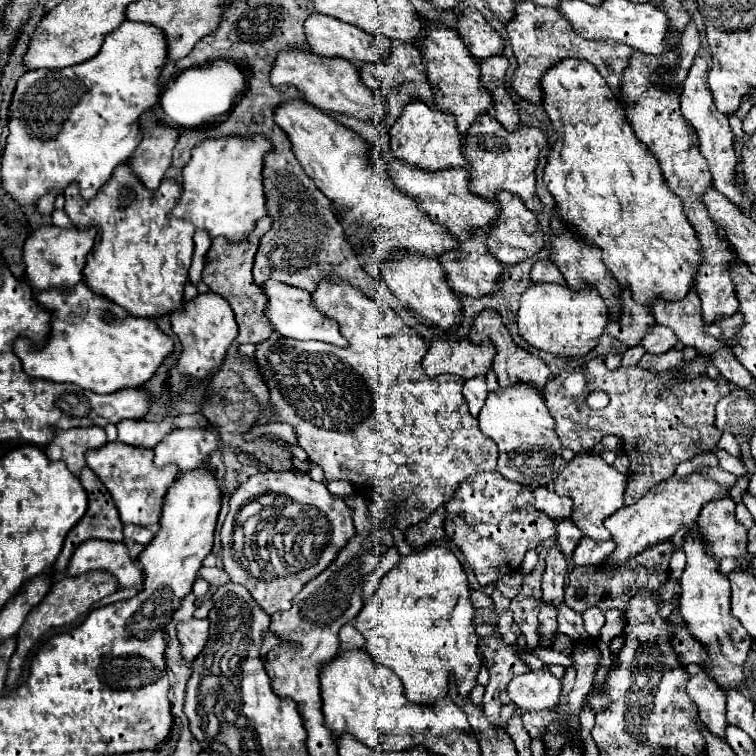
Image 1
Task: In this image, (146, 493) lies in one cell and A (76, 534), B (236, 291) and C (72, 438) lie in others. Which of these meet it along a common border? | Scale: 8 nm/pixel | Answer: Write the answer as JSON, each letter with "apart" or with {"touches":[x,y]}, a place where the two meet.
{"A":{"touches":[108,491]},"B":"apart","C":{"touches":[85,457]}}

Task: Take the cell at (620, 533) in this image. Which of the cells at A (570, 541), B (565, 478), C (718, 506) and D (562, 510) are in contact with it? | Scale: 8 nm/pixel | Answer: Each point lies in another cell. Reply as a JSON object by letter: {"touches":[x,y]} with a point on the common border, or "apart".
{"A":"apart","B":{"touches":[606,519]},"C":{"touches":[705,506]},"D":"apart"}

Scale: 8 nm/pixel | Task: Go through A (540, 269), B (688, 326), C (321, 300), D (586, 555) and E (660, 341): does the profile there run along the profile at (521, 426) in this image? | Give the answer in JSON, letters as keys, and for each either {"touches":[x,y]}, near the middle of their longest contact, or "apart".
{"A":"apart","B":"apart","C":{"touches":[490,439]},"D":"apart","E":"apart"}

